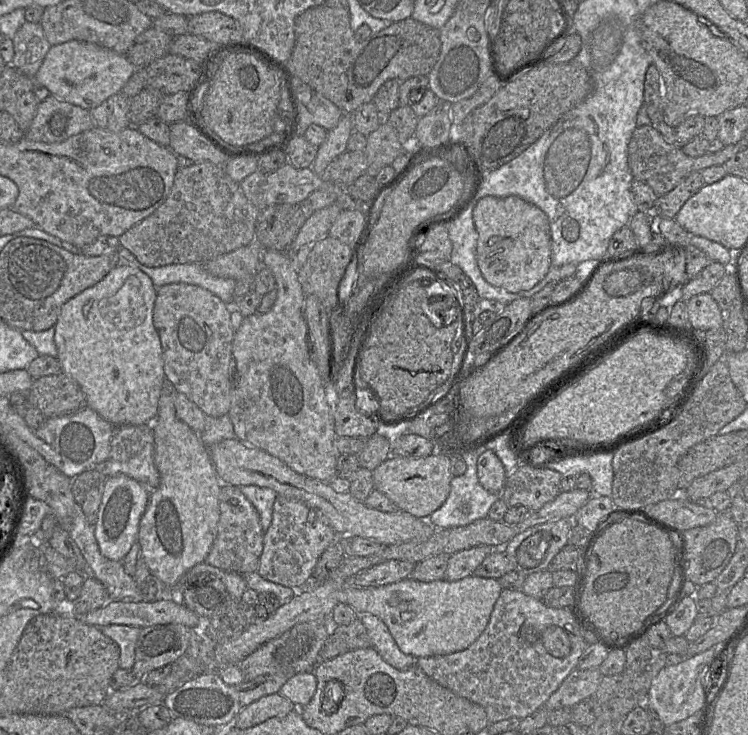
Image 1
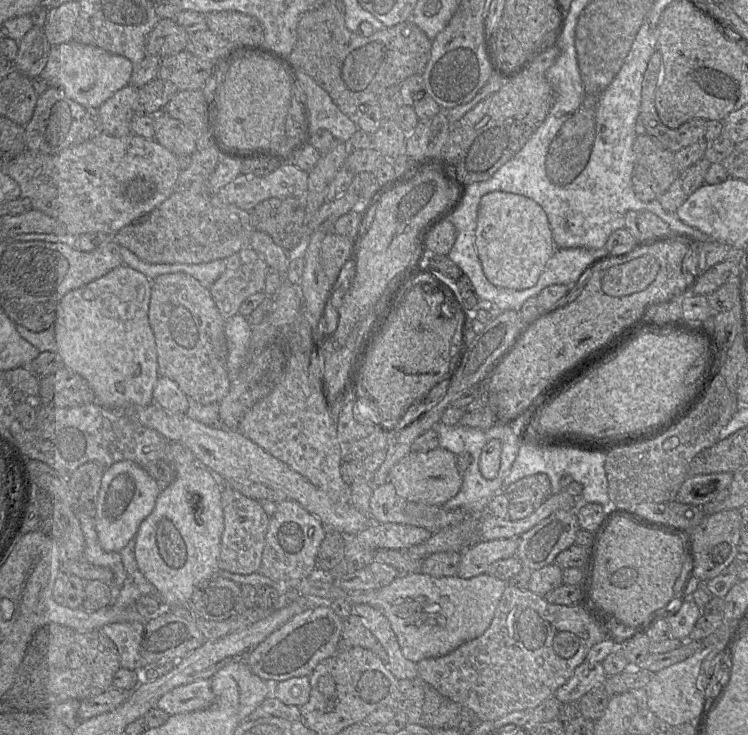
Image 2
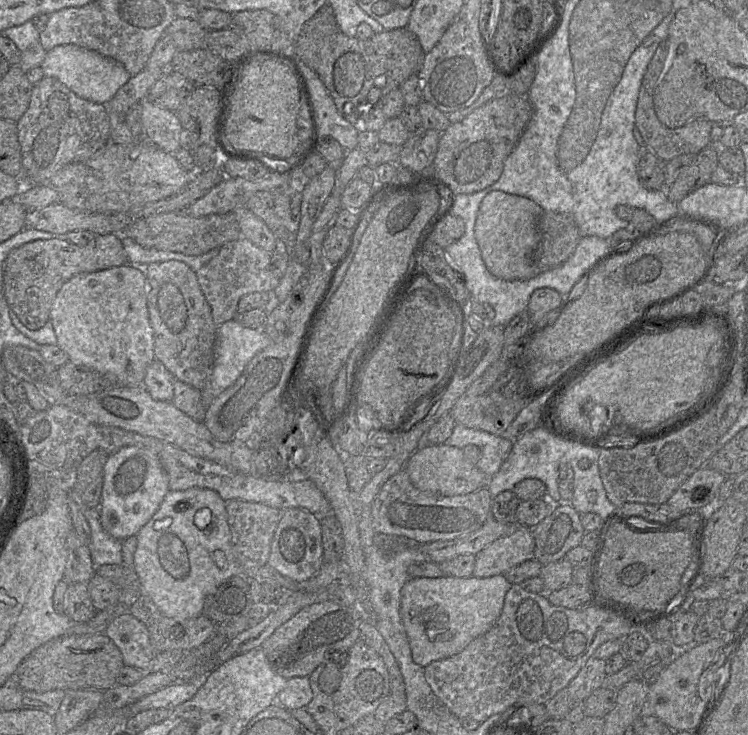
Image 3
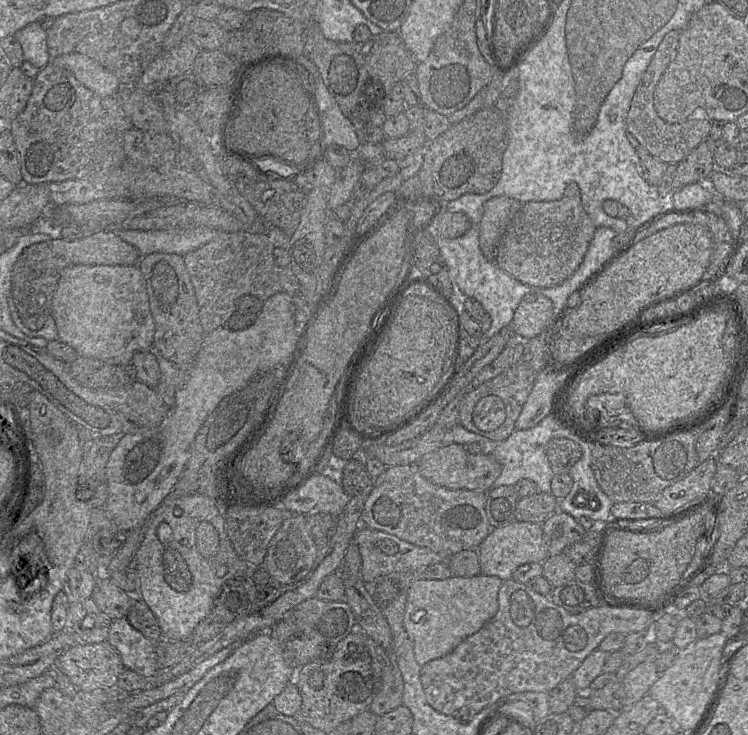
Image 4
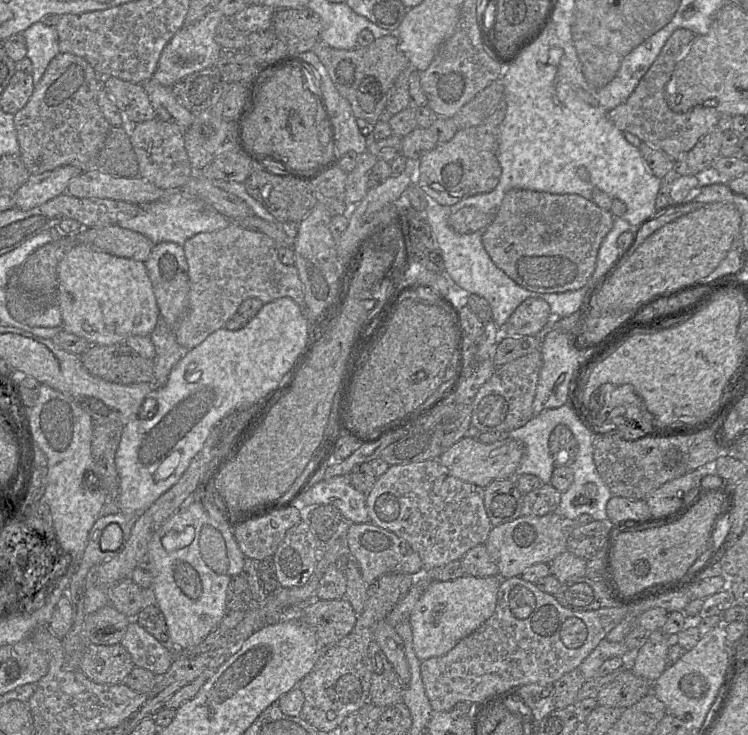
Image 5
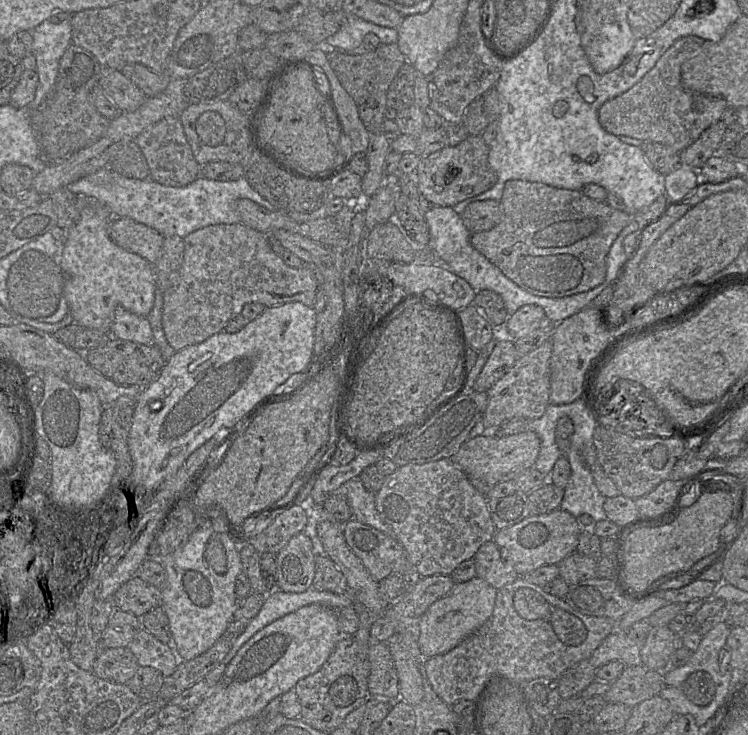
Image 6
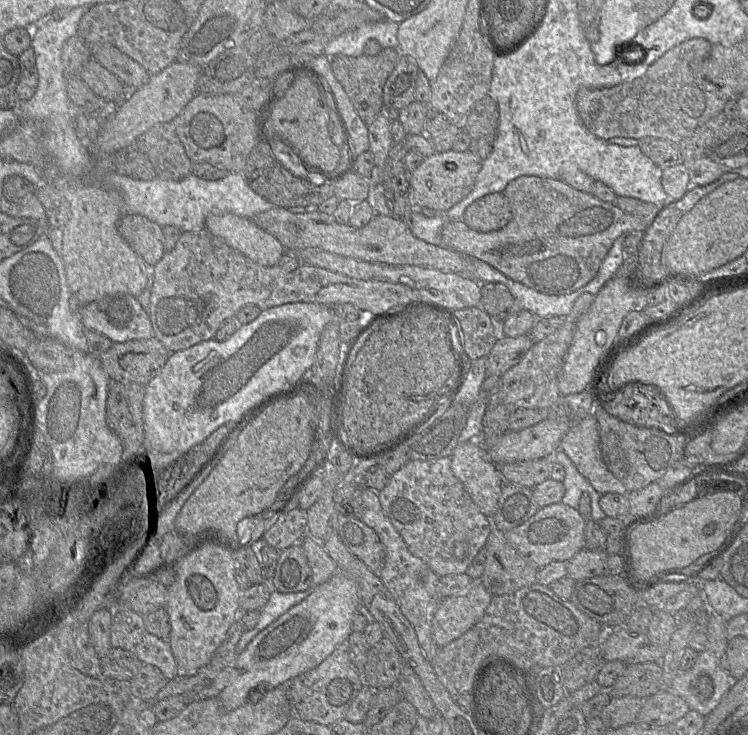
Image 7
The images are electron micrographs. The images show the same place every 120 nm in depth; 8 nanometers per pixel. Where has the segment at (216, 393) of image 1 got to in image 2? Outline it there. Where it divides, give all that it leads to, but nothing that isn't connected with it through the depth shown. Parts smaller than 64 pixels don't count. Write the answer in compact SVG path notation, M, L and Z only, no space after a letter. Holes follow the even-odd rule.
M162 274L152 280L149 324L156 342L159 376L175 381L187 397L203 405L218 404L230 388L225 321L210 290L189 274Z

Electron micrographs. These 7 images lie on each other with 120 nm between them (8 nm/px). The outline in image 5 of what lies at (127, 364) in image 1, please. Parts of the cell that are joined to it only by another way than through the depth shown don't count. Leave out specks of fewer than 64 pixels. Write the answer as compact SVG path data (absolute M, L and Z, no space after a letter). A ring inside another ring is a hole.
M85 245L72 248L57 266L58 305L63 330L86 339L92 345L124 343L129 336L149 336L160 317L152 283L143 262L118 257Z

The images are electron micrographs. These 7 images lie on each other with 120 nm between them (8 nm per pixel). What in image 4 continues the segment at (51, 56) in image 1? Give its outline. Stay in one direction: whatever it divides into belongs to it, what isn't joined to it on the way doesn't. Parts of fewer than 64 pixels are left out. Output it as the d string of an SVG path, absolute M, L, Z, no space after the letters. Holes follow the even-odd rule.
M69 53L51 58L51 62L70 71L86 88L100 98L115 96L122 87L118 77L97 61L80 53Z

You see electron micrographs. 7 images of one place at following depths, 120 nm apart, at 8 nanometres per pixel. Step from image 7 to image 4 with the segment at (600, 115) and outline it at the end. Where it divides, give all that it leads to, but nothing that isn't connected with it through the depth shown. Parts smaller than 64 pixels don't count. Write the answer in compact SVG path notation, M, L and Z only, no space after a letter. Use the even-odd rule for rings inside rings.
M672 30L668 32L661 43L659 44L654 56L652 57L646 71L644 72L641 81L639 82L637 89L633 95L629 111L626 117L626 130L630 132L653 157L660 160L665 164L678 164L685 157L687 157L690 152L692 152L702 141L709 137L711 130L712 121L700 116L693 116L682 123L667 123L662 118L660 118L654 107L654 91L655 88L663 75L664 71L673 60L680 37L680 30Z

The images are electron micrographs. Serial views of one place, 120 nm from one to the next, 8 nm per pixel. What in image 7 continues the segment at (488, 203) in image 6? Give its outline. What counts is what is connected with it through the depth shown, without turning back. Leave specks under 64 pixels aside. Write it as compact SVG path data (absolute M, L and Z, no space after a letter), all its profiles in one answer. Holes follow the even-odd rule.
M492 193L473 202L464 212L464 223L474 231L489 233L504 228L513 218L504 193Z

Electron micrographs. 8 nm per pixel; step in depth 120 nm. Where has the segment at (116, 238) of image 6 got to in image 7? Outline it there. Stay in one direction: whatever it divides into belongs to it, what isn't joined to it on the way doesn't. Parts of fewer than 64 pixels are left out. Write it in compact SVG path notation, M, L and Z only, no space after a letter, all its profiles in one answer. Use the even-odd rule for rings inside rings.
M126 212L118 222L118 231L146 263L154 266L164 255L162 227L147 217Z

